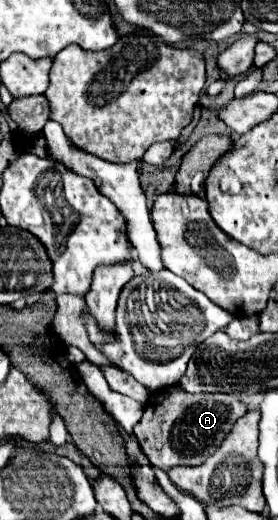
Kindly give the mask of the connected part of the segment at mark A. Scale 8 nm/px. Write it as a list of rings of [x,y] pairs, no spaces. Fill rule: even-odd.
[[[172,385],[162,391],[154,391],[148,399],[142,419],[134,425],[134,435],[140,441],[144,455],[152,467],[164,471],[172,467],[196,467],[204,463],[228,435],[238,417],[246,413],[246,407],[226,393],[198,393],[190,395]]]

